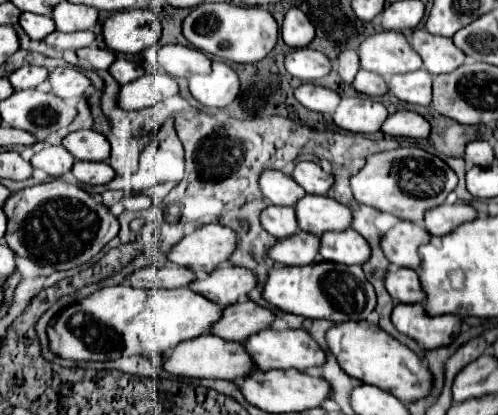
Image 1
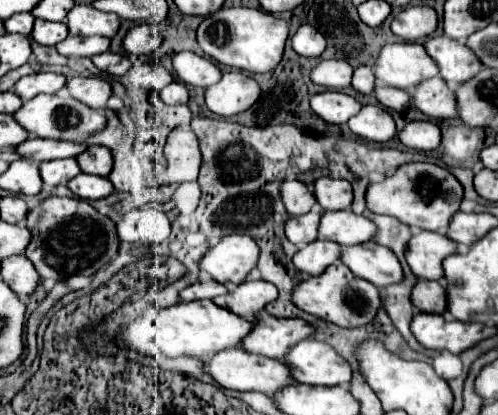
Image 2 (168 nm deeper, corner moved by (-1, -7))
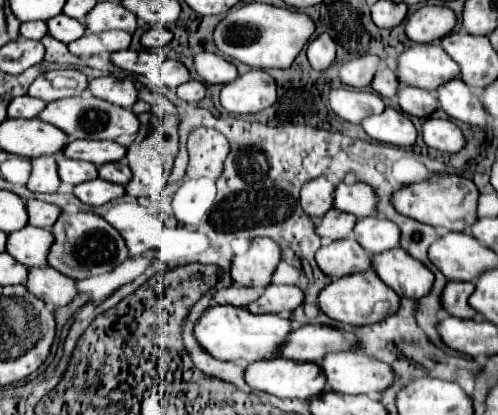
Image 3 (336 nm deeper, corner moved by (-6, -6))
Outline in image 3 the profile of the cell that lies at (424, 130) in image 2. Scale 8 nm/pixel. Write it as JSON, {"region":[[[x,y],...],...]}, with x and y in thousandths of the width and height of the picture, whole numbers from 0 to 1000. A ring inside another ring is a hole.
{"region":[[[851,287],[847,335],[859,354],[892,369],[916,369],[932,354],[928,316],[900,287]]]}

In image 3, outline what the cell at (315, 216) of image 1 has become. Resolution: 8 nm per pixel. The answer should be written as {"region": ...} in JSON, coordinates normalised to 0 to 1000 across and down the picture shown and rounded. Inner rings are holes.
{"region":[[[739,518],[727,528],[715,528],[711,542],[711,576],[743,610],[767,610],[775,600],[799,595],[803,552],[795,537],[763,523],[763,518]]]}

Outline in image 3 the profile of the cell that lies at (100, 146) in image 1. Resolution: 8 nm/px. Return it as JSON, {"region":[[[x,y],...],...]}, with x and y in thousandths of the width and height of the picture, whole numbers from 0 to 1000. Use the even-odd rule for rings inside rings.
{"region":[[[225,388],[225,393],[209,393],[197,402],[197,427],[221,436],[221,441],[241,441],[253,446],[265,427],[261,402],[249,388]]]}

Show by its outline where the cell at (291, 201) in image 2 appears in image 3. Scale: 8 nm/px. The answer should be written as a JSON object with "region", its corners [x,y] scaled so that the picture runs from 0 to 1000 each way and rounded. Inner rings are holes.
{"region":[[[635,427],[610,441],[602,460],[602,494],[610,513],[627,528],[643,528],[659,504],[667,504],[671,446],[655,427]]]}

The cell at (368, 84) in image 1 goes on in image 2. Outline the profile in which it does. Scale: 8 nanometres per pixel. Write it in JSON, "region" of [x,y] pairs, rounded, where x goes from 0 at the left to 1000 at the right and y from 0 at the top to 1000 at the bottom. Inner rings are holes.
{"region":[[[757,207],[757,212],[753,212],[753,231],[761,236],[761,246],[765,246],[773,260],[785,260],[785,265],[797,265],[797,270],[809,270],[809,275],[821,265],[821,251],[825,251],[821,222],[801,217],[801,212]]]}

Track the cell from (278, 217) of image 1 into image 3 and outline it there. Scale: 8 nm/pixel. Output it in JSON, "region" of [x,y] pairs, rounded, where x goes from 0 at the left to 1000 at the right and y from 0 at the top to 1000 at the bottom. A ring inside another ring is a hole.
{"region":[[[663,504],[655,508],[655,518],[647,518],[635,533],[635,566],[643,576],[691,576],[707,566],[707,547],[711,547],[711,518],[695,518],[679,504]]]}

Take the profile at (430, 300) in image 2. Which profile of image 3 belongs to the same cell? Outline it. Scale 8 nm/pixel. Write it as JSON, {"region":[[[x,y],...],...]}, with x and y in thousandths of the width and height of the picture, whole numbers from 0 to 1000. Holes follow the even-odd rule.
{"region":[[[904,677],[904,682],[896,682],[896,692],[892,692],[888,711],[884,711],[884,730],[912,764],[924,764],[924,769],[964,769],[960,754],[940,735],[940,716],[948,711],[948,701],[952,701],[948,682]]]}

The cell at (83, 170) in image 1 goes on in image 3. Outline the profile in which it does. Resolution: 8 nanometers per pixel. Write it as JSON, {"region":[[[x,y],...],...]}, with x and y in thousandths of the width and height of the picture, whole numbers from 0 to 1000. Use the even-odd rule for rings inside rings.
{"region":[[[181,431],[181,436],[169,436],[169,441],[149,451],[149,470],[165,489],[185,494],[185,499],[229,484],[229,480],[245,475],[249,465],[253,465],[249,446],[233,446],[233,441],[221,441],[221,436],[209,436],[209,431]]]}

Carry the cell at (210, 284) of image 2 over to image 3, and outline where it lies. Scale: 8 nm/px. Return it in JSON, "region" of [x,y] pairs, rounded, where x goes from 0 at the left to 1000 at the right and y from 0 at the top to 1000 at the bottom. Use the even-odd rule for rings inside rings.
{"region":[[[466,682],[462,692],[450,692],[442,701],[434,701],[430,725],[442,735],[470,735],[470,740],[494,740],[494,730],[506,730],[510,720],[518,720],[526,706],[526,696],[506,696],[506,692],[478,692],[474,682]]]}

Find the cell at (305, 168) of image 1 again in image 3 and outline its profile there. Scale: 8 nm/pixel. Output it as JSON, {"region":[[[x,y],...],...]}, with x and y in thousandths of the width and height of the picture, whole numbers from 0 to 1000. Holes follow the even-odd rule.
{"region":[[[679,441],[671,455],[671,499],[715,523],[735,523],[755,504],[755,465],[735,441]]]}

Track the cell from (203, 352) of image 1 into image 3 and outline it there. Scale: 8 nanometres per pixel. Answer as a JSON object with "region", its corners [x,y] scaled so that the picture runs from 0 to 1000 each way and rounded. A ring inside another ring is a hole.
{"region":[[[566,860],[550,865],[526,865],[494,880],[490,913],[506,937],[518,937],[526,947],[554,952],[562,961],[627,961],[631,952],[643,952],[655,942],[655,918],[647,913],[647,889],[635,875],[598,875]]]}

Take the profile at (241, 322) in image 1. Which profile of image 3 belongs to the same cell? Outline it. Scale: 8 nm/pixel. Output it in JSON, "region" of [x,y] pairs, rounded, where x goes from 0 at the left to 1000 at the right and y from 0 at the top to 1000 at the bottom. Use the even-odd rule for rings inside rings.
{"region":[[[610,783],[582,798],[558,836],[558,855],[586,870],[631,870],[663,846],[699,846],[715,831],[715,812],[699,798],[655,783]]]}

